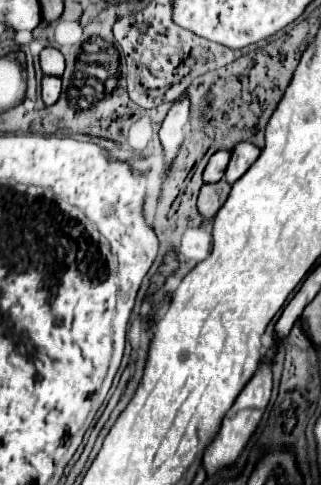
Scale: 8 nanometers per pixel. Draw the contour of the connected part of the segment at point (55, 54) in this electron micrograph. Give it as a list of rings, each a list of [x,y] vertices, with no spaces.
[[[43,48],[41,52],[41,70],[47,76],[61,76],[65,70],[63,54],[55,48]]]

